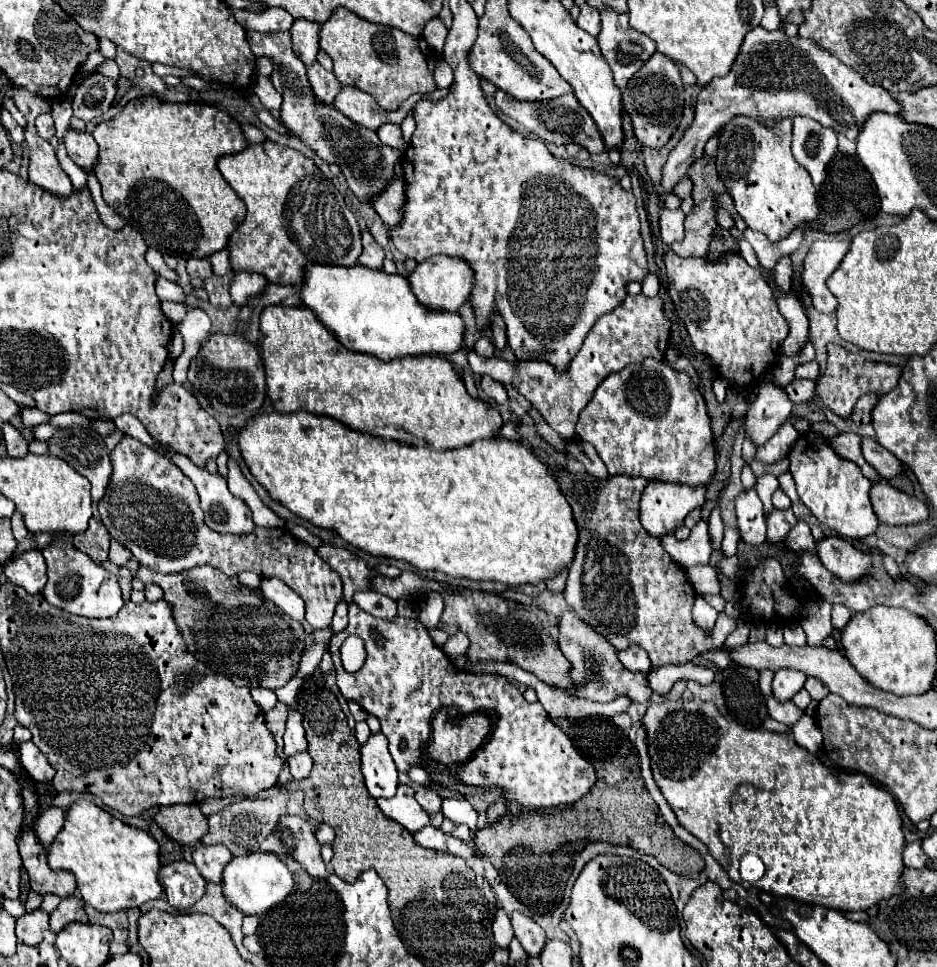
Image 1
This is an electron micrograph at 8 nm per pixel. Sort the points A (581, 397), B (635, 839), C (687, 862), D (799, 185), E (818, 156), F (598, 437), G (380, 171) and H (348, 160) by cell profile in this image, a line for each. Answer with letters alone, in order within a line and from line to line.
A
B C
D
E
F
G H

